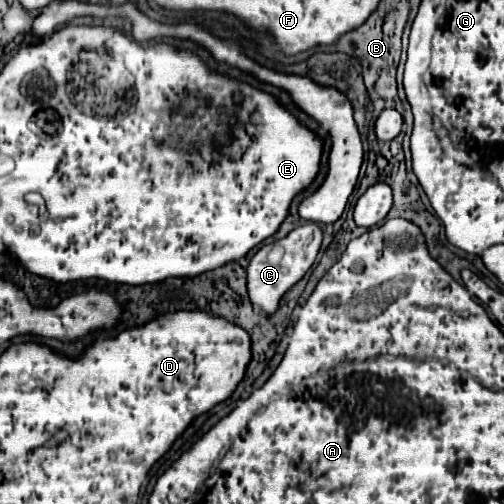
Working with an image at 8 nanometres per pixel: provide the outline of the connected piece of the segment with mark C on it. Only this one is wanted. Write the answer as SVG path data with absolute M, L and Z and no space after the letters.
M310 222L306 226L294 228L286 238L274 240L264 244L254 258L250 260L246 274L248 274L248 296L254 306L258 306L266 316L274 316L280 304L280 298L290 290L314 264L316 254L322 244L322 230L318 224Z

